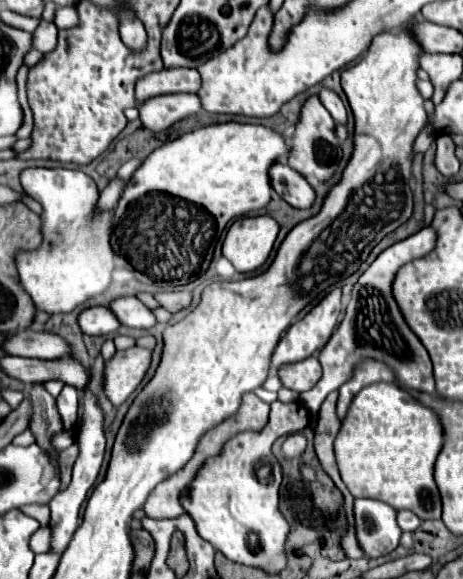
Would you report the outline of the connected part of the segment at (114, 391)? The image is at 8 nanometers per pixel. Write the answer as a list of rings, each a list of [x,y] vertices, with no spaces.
[[[134,346],[104,362],[104,394],[114,406],[120,406],[136,390],[150,366],[150,356],[150,350]]]

